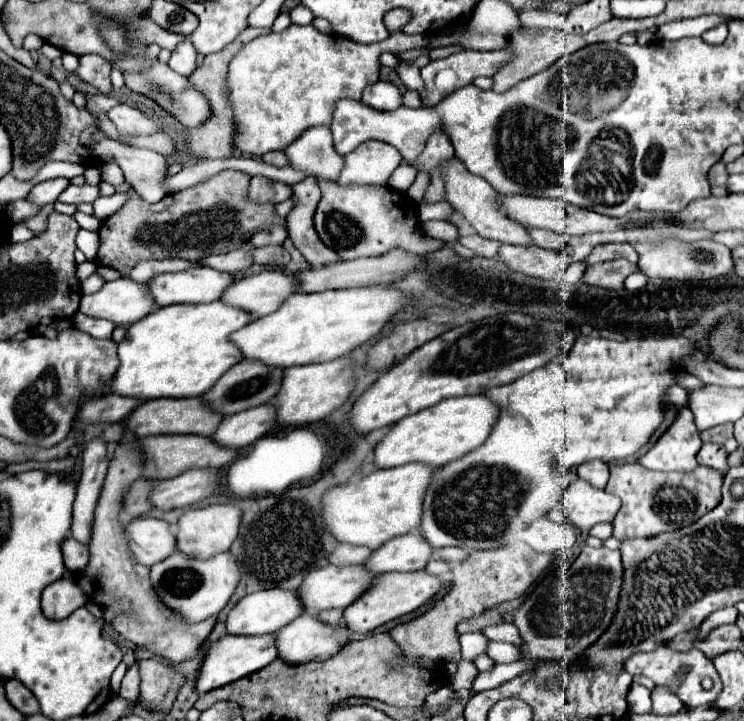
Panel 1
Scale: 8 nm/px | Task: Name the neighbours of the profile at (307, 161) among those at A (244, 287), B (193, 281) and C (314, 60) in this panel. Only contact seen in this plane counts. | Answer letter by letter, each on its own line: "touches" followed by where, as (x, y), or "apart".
A: apart
B: apart
C: touches (302, 132)

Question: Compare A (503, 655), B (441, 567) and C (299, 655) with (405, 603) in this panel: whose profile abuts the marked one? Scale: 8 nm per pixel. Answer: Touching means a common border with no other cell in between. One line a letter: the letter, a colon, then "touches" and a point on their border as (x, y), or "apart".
A: apart
B: touches (432, 573)
C: touches (347, 628)

